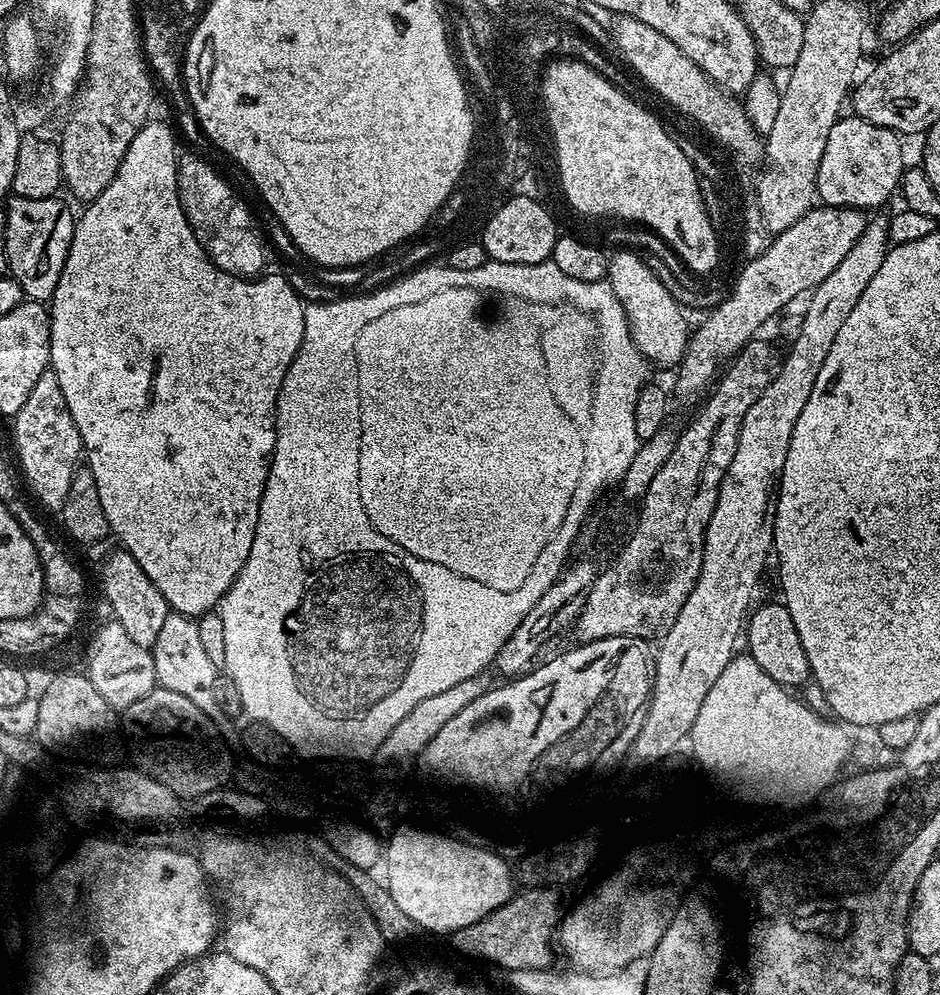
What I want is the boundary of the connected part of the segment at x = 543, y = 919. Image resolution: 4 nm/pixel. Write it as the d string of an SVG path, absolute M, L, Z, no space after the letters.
M528 886L523 889L525 892L517 891L508 899L505 904L498 906L486 918L474 922L465 928L459 928L451 933L451 947L461 952L470 959L489 960L492 964L497 964L505 973L514 970L538 970L539 968L548 968L552 960L552 948L554 952L554 937L557 935L560 921L562 919L562 907L560 900L555 896L551 887L538 888Z

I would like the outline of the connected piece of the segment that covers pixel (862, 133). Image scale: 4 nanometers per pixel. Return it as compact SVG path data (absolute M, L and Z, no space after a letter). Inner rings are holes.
M848 114L836 121L836 125L830 130L830 138L826 138L826 150L822 150L822 162L820 169L816 171L816 194L819 203L830 208L869 210L868 208L876 208L894 196L904 170L900 136L888 128L866 122L861 116Z

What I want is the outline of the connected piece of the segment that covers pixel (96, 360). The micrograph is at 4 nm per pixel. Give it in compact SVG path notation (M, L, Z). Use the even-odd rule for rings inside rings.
M153 119L144 124L134 134L134 142L130 142L130 150L126 150L126 158L122 158L122 166L118 166L118 174L98 194L96 200L87 205L84 213L79 213L76 220L76 229L70 242L70 250L66 254L66 266L62 266L62 274L58 278L58 286L54 290L50 301L50 371L58 374L58 386L62 386L62 394L66 398L66 406L70 406L70 414L78 426L78 434L82 445L83 455L86 457L86 467L94 474L94 482L98 482L98 498L102 498L102 510L108 519L109 529L121 540L123 551L128 552L146 570L146 578L158 586L162 598L166 598L169 609L172 612L180 612L183 616L200 618L203 612L208 612L219 605L223 595L227 592L231 584L236 580L240 572L240 567L246 562L250 554L250 546L254 542L254 530L258 526L258 510L260 509L260 499L264 493L264 483L268 481L268 466L272 462L272 452L276 449L276 403L282 382L286 378L286 370L290 362L294 362L294 354L298 354L298 346L302 346L302 334L304 333L304 306L305 301L299 292L292 286L291 279L283 280L280 276L261 275L259 278L245 278L243 276L232 276L230 273L223 272L216 265L212 257L204 251L204 246L199 244L186 214L183 212L182 202L179 201L178 190L176 189L176 158L178 147L176 140L172 137L172 132L163 124L162 121Z

